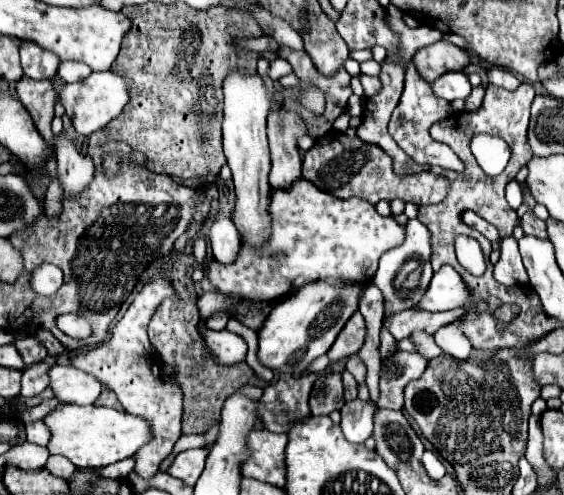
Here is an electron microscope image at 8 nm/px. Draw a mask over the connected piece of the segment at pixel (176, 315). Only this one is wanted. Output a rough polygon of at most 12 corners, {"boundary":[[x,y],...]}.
{"boundary":[[165,299],[149,323],[183,387],[183,433],[205,433],[255,373],[223,367],[197,305]]}

